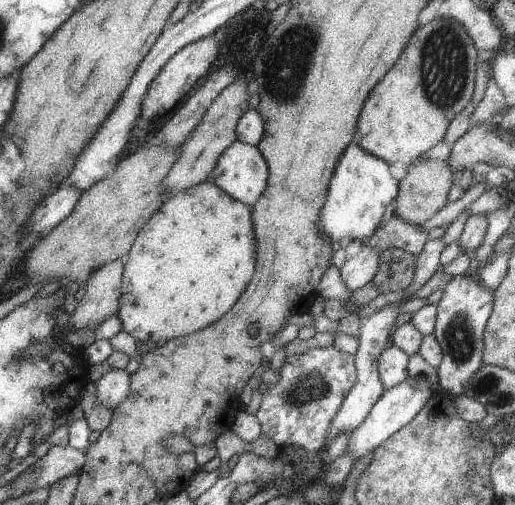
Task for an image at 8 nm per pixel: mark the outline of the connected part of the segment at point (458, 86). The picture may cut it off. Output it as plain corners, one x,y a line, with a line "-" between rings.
434,17
414,30
400,60
374,86
358,118
354,142
367,153
389,162
410,165
444,138
448,125
472,100
478,50
459,20

